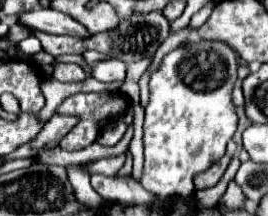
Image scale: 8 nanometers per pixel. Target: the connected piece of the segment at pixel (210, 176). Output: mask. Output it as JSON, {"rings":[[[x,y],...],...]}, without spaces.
{"rings":[[[231,140],[231,142],[227,144],[227,152],[225,152],[209,170],[197,174],[197,178],[193,180],[193,182],[195,182],[195,188],[197,188],[197,190],[203,190],[203,188],[215,186],[215,184],[219,182],[219,178],[225,174],[225,168],[227,168],[229,160],[233,158],[233,154],[235,154],[235,142]]]}

